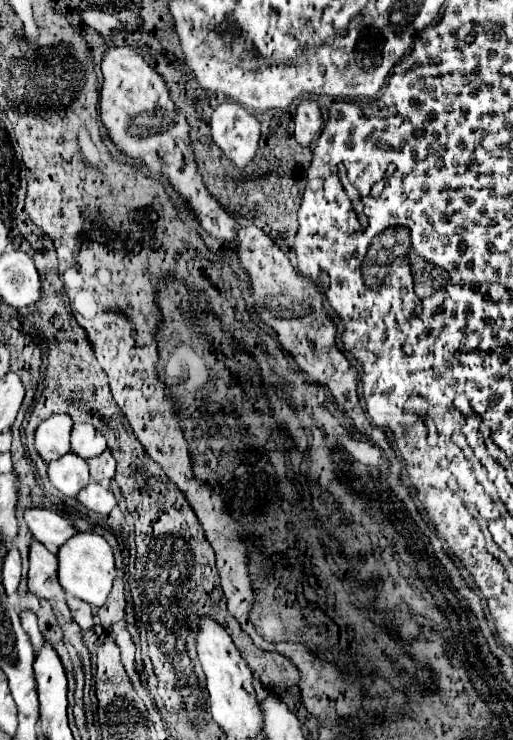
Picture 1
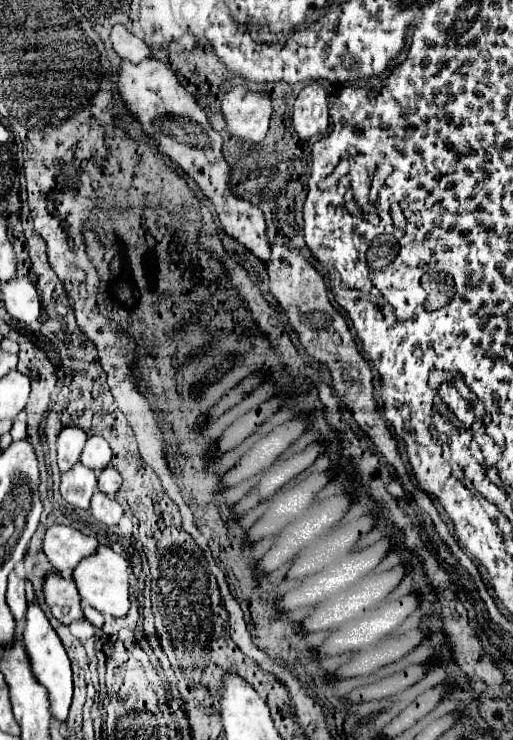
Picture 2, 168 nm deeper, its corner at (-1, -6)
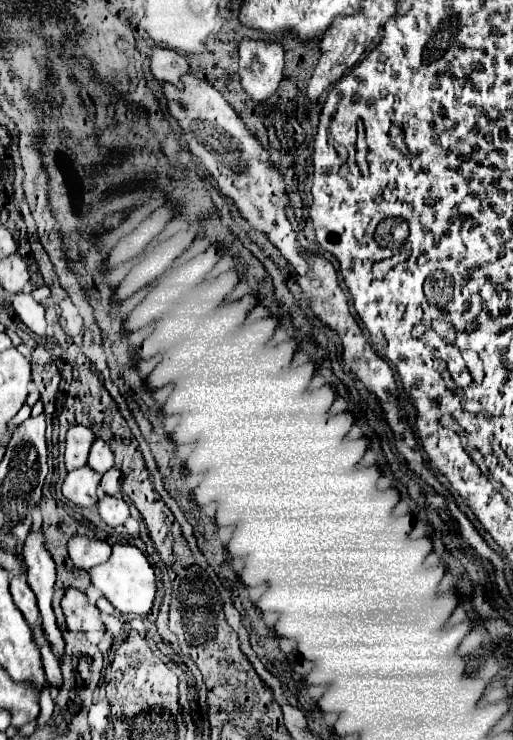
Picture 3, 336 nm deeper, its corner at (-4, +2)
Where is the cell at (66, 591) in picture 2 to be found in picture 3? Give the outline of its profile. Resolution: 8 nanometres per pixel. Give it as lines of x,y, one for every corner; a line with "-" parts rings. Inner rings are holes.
66,590
62,598
62,610
66,624
74,632
106,632
106,626
100,618
100,610
88,602
86,594
80,590

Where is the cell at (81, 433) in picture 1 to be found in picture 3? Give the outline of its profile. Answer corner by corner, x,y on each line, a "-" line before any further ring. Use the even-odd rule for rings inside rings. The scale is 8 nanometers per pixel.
96,438
96,442
92,444
92,450
90,450
90,458
88,458
88,466
100,474
108,472
112,466
114,466
114,454
110,450
110,446

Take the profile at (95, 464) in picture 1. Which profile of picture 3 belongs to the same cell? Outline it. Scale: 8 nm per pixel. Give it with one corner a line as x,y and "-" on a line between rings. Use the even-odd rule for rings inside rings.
110,468
104,476
102,476
102,490
110,496
116,496
122,490
122,472
118,468

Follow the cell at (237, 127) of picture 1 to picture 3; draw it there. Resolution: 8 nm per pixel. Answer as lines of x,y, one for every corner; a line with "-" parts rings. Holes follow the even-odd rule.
242,38
238,44
240,78
244,90
256,100
268,98
282,80
284,48
280,42

